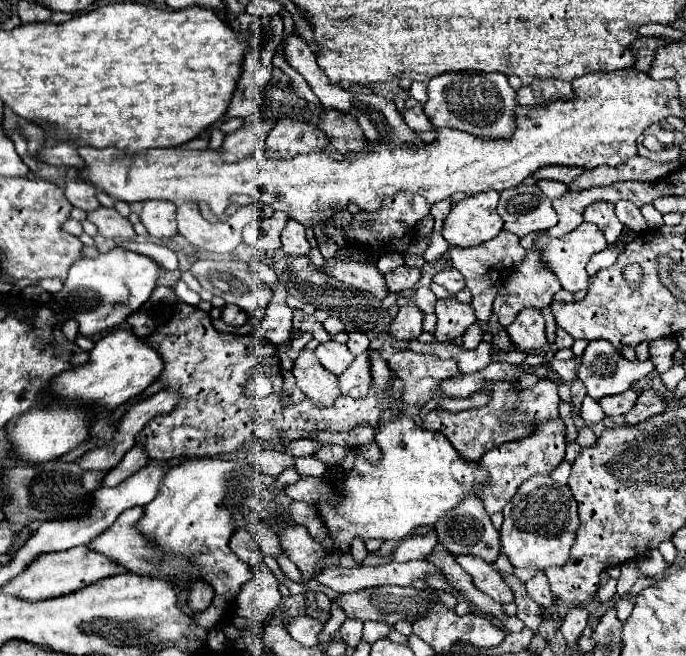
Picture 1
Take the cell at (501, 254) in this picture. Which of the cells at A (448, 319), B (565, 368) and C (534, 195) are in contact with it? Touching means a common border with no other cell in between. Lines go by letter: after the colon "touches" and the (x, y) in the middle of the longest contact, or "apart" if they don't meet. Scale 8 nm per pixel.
A: touches (474, 311)
B: apart
C: touches (512, 232)

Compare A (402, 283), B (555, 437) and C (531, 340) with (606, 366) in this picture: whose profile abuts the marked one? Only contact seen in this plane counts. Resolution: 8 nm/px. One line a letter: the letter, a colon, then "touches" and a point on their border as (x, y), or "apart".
A: apart
B: apart
C: apart

